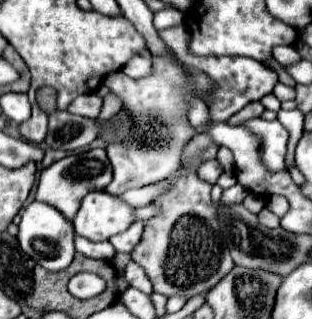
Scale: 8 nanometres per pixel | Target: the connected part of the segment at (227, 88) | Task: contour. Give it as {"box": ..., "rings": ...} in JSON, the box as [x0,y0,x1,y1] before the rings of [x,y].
{"box":[159,23,279,121],"rings":[[[183,23],[177,25],[177,27],[163,29],[159,35],[165,39],[167,47],[179,57],[179,61],[183,65],[201,69],[201,71],[205,71],[213,79],[215,97],[213,97],[213,101],[209,105],[209,111],[211,111],[213,119],[227,121],[231,115],[241,111],[247,103],[259,101],[263,95],[269,95],[273,91],[273,87],[279,83],[279,75],[273,69],[265,67],[263,63],[259,63],[259,61],[255,61],[251,57],[201,57],[201,55],[193,55],[189,51],[191,33],[189,33],[189,29]]]}

